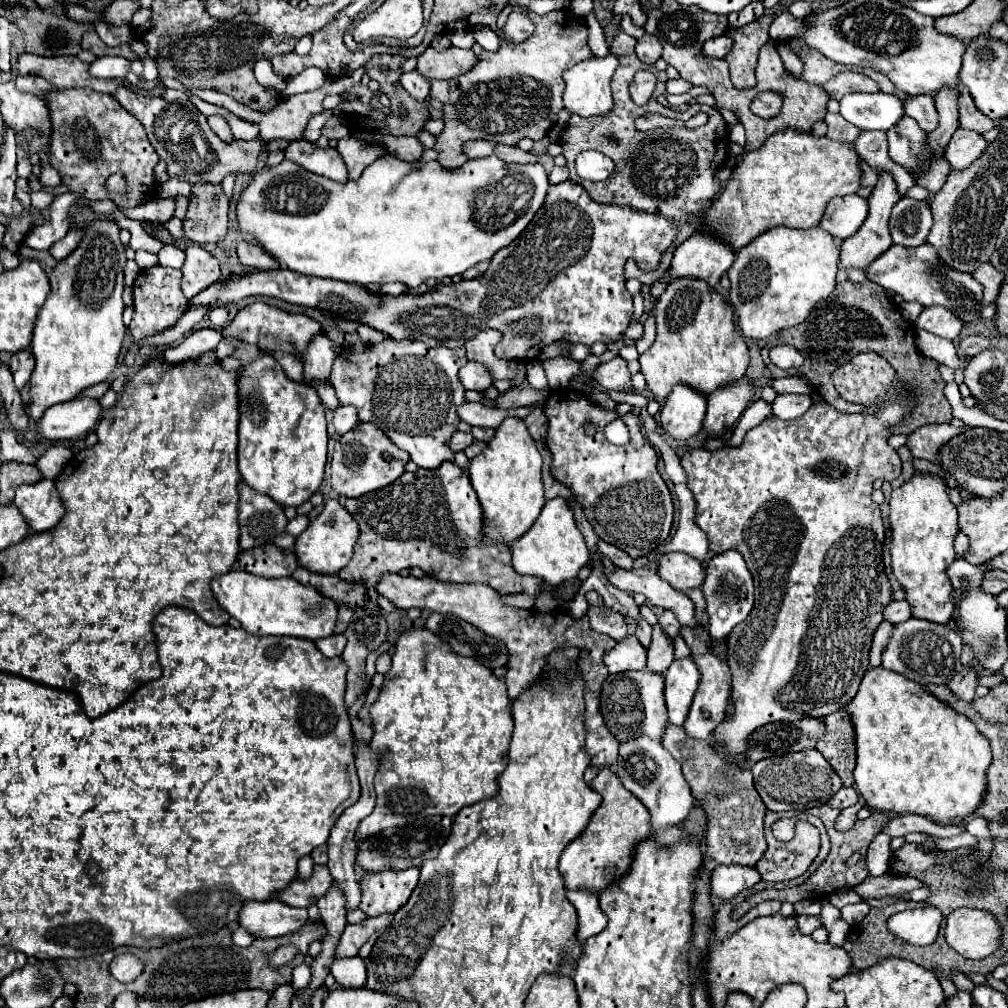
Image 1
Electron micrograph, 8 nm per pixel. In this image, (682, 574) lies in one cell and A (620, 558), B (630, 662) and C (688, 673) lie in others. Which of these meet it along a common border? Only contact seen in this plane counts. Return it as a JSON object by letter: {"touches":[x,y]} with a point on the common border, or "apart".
{"A":"apart","B":"apart","C":"apart"}

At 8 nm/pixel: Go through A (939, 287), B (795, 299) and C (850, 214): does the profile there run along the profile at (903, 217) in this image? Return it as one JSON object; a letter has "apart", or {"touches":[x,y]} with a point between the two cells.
{"A":{"touches":[908,246]},"B":"apart","C":"apart"}

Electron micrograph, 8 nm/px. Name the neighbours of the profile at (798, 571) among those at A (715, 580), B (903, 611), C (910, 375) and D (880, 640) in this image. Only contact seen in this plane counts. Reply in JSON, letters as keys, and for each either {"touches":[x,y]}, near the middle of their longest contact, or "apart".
{"A":{"touches":[752,583]},"B":{"touches":[884,608]},"C":{"touches":[851,359]},"D":{"touches":[872,642]}}

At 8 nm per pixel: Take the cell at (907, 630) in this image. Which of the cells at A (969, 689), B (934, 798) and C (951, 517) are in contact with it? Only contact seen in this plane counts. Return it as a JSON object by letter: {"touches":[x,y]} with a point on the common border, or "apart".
{"A":{"touches":[956,674]},"B":{"touches":[902,675]},"C":{"touches":[931,620]}}

